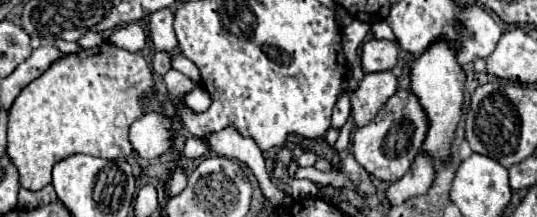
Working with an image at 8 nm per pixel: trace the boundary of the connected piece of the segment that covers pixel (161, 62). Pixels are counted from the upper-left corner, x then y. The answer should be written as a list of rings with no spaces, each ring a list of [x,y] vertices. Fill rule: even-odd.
[[[155,53],[155,57],[153,57],[153,67],[155,67],[155,71],[159,73],[159,75],[165,75],[167,71],[169,71],[169,67],[171,67],[171,63],[169,63],[171,59],[169,59],[169,55],[167,53]]]

